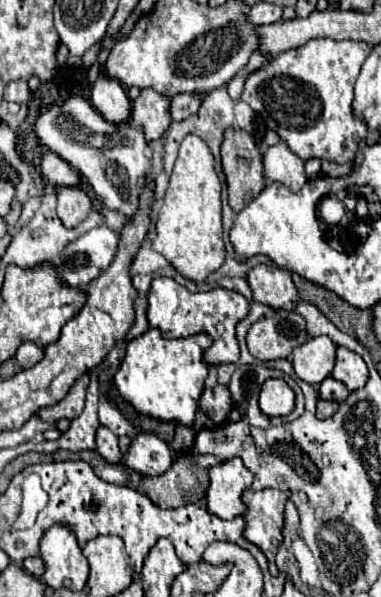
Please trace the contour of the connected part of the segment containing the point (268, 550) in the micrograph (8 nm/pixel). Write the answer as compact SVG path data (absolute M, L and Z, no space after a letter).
M265 488L265 490L245 490L243 502L247 504L247 528L245 538L257 544L269 560L271 574L277 574L275 554L279 544L283 542L283 520L285 520L285 502L289 500L289 492Z

